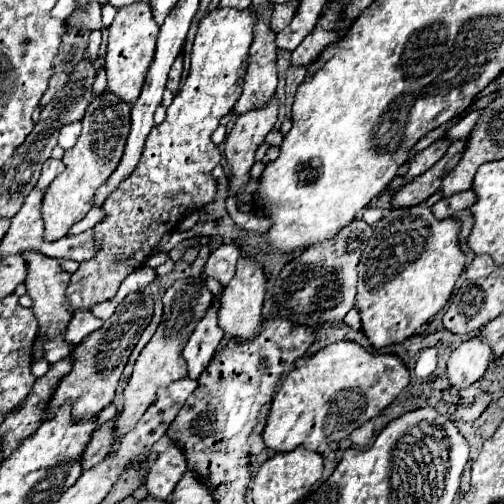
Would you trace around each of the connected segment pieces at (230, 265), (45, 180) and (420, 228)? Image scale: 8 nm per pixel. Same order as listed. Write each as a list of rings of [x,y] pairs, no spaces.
[[[220,245],[210,253],[204,265],[204,275],[218,279],[226,287],[234,277],[238,257],[240,257],[240,249],[236,245]]]
[[[48,159],[48,161],[44,161],[44,165],[42,165],[42,175],[40,175],[36,187],[38,187],[38,189],[46,189],[46,187],[52,183],[52,179],[54,179],[58,173],[62,173],[62,171],[64,171],[64,163],[62,163],[60,159]]]
[[[424,203],[414,207],[390,209],[374,227],[374,233],[358,263],[358,295],[356,307],[362,313],[362,331],[370,337],[370,343],[380,349],[392,343],[400,343],[414,335],[420,325],[428,323],[450,299],[454,283],[466,265],[466,255],[458,243],[460,221],[456,217],[436,219]]]

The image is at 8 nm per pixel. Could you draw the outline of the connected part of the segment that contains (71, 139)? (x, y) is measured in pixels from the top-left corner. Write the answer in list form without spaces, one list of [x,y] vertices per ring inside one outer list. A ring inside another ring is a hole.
[[[72,123],[60,129],[60,137],[58,137],[58,145],[62,149],[70,149],[76,143],[76,137],[80,135],[80,123]]]

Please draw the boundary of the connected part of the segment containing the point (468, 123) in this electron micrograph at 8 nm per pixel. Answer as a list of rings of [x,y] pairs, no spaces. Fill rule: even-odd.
[[[483,109],[473,110],[465,117],[463,117],[457,124],[452,126],[444,135],[445,138],[450,139],[450,142],[467,137],[477,123],[478,117],[481,115]]]

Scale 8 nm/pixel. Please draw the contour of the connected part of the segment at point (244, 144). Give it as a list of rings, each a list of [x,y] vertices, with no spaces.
[[[274,95],[264,107],[252,109],[252,111],[246,111],[246,113],[238,115],[238,119],[236,119],[236,123],[234,123],[234,127],[232,127],[232,131],[230,131],[228,137],[226,137],[226,149],[224,149],[226,159],[228,159],[230,167],[232,167],[230,193],[236,195],[238,189],[240,189],[242,185],[246,185],[246,181],[248,181],[248,177],[250,177],[250,167],[254,165],[254,151],[256,151],[256,147],[264,141],[264,135],[274,127],[276,117],[278,117],[278,97],[276,97],[276,95]]]

